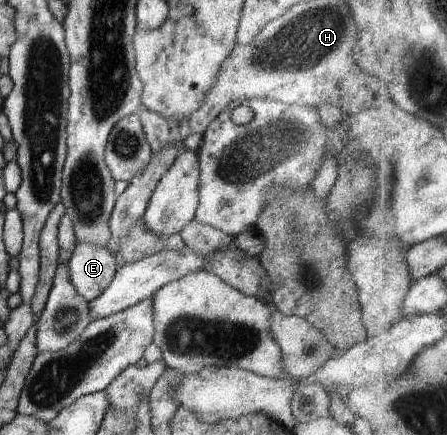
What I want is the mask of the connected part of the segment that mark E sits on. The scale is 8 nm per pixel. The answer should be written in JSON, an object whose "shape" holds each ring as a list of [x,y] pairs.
{"shape":[[[82,242],[76,245],[67,264],[73,288],[88,303],[97,300],[115,278],[118,268],[110,248],[111,245],[99,248],[91,242]]]}

